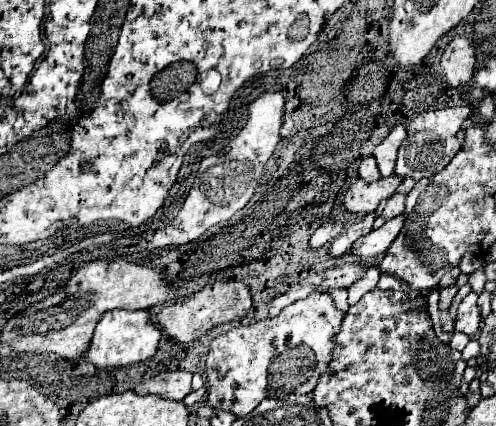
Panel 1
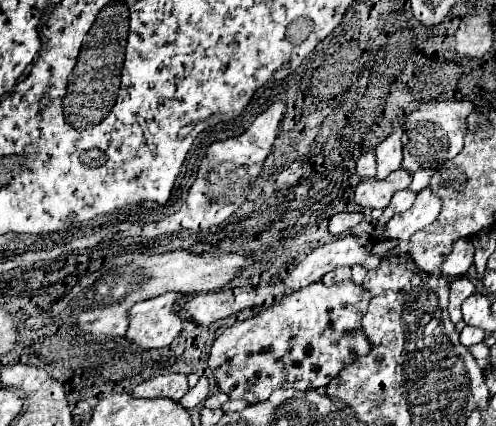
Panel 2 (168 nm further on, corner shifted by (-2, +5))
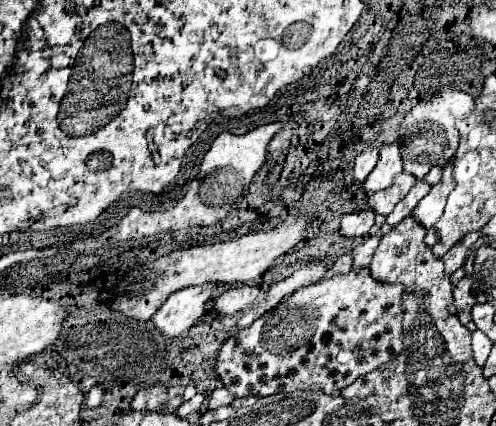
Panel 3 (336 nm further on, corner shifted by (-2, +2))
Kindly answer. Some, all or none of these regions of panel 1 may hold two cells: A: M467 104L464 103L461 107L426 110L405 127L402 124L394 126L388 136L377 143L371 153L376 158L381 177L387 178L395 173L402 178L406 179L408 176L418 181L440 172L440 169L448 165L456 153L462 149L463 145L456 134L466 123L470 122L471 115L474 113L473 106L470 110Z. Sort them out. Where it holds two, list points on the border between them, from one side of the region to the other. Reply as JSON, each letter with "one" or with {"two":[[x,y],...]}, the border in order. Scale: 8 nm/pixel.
{"A":{"two":[[405,127],[406,135],[397,149],[394,172]]}}

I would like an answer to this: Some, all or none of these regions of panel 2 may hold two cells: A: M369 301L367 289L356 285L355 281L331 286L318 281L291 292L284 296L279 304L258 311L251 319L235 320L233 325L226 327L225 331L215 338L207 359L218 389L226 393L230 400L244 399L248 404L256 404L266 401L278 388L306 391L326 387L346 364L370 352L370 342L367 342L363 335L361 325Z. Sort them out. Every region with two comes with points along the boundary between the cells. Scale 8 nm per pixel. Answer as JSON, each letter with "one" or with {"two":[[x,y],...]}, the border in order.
{"A":"one"}

